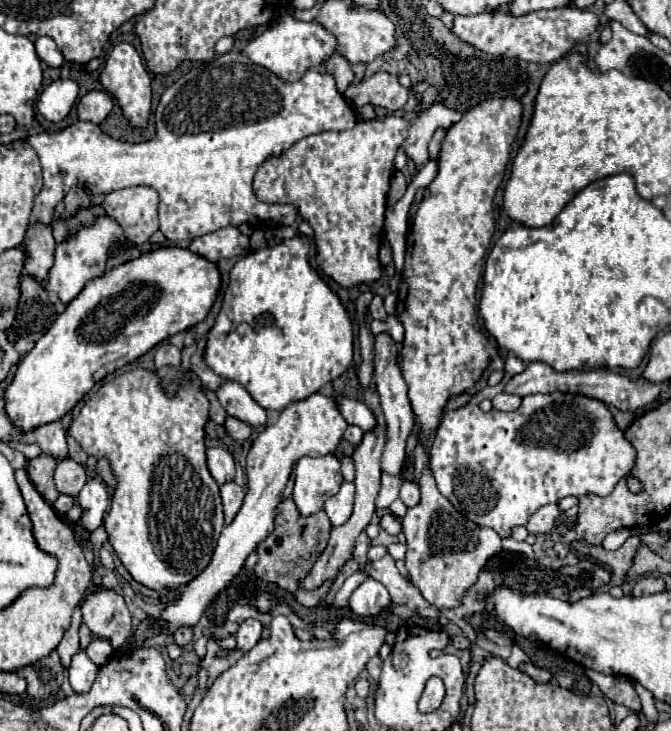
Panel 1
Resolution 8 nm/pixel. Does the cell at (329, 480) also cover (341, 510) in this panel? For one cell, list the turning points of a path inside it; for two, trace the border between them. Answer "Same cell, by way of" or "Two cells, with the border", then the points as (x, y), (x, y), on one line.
Two cells, with the border (322, 510), (325, 501), (329, 497), (336, 495), (344, 482)

